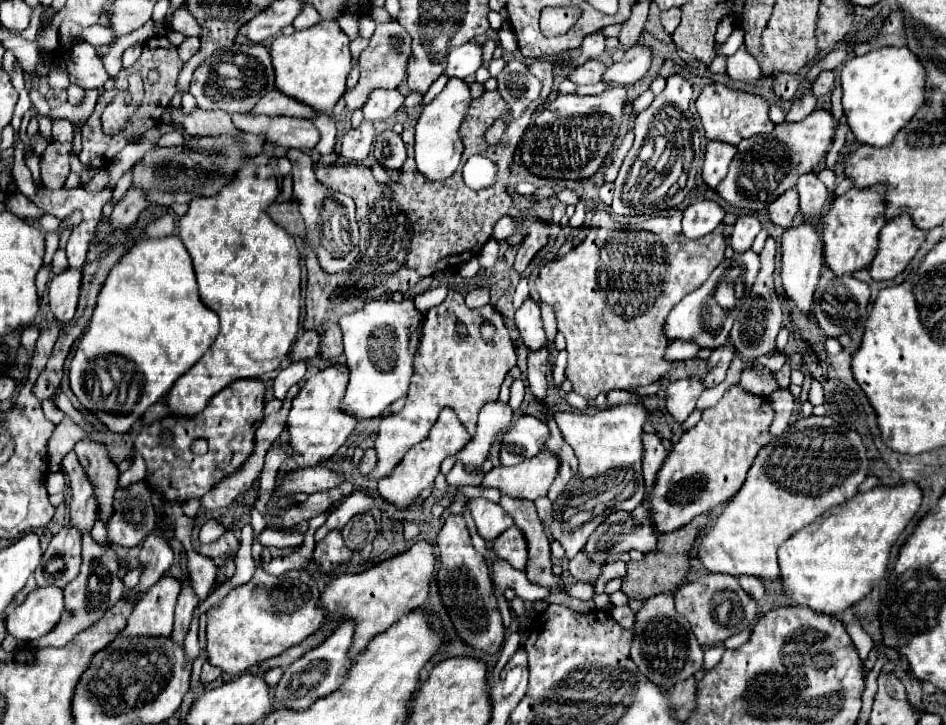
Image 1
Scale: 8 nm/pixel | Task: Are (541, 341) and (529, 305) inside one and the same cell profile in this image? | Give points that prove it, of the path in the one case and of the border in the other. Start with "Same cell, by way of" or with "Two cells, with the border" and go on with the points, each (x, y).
Same cell, by way of (526, 317)

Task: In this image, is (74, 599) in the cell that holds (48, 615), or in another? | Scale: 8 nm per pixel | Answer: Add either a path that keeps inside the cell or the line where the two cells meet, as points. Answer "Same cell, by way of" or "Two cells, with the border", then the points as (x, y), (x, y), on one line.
Two cells, with the border (30, 644), (34, 640), (40, 639), (47, 635), (47, 633), (54, 631), (56, 624), (59, 624), (65, 608), (63, 588)

